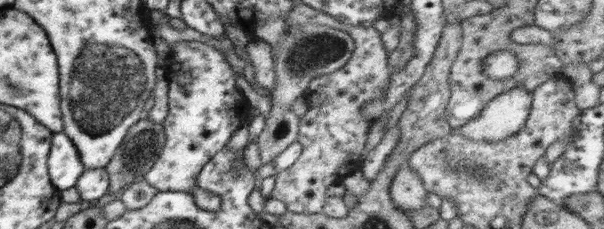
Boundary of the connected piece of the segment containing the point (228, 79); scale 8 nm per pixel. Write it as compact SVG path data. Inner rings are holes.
M180 41L171 47L171 63L166 67L169 82L169 112L163 121L165 145L159 159L145 173L145 180L160 191L185 191L195 197L197 206L218 211L222 199L196 185L200 170L228 144L236 129L246 121L251 102L236 84L232 66L220 49L196 41Z

